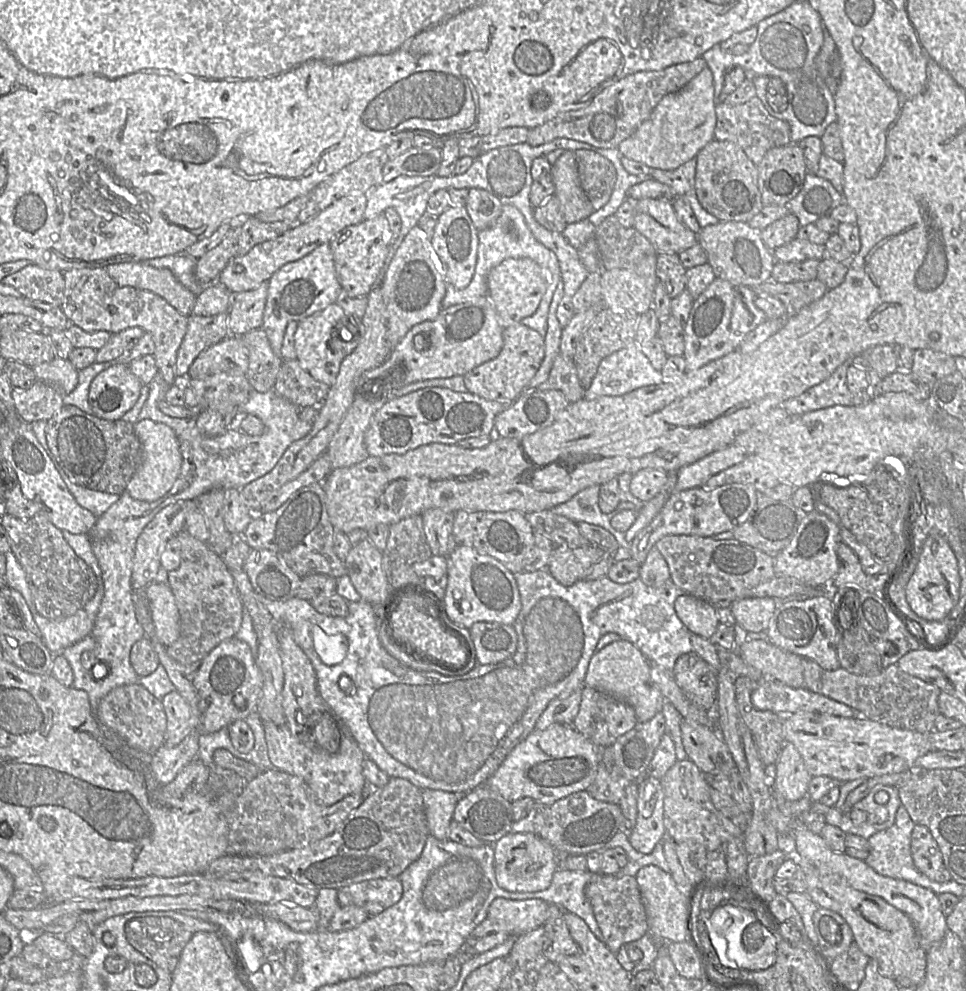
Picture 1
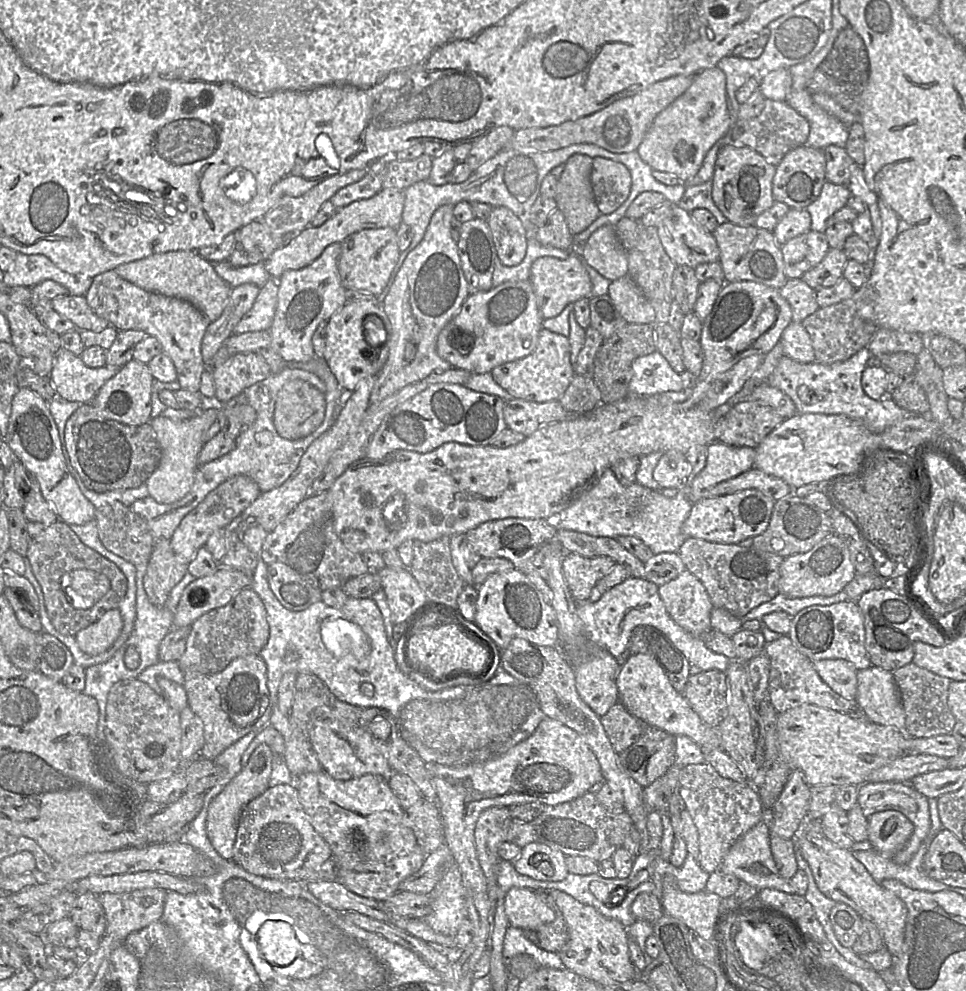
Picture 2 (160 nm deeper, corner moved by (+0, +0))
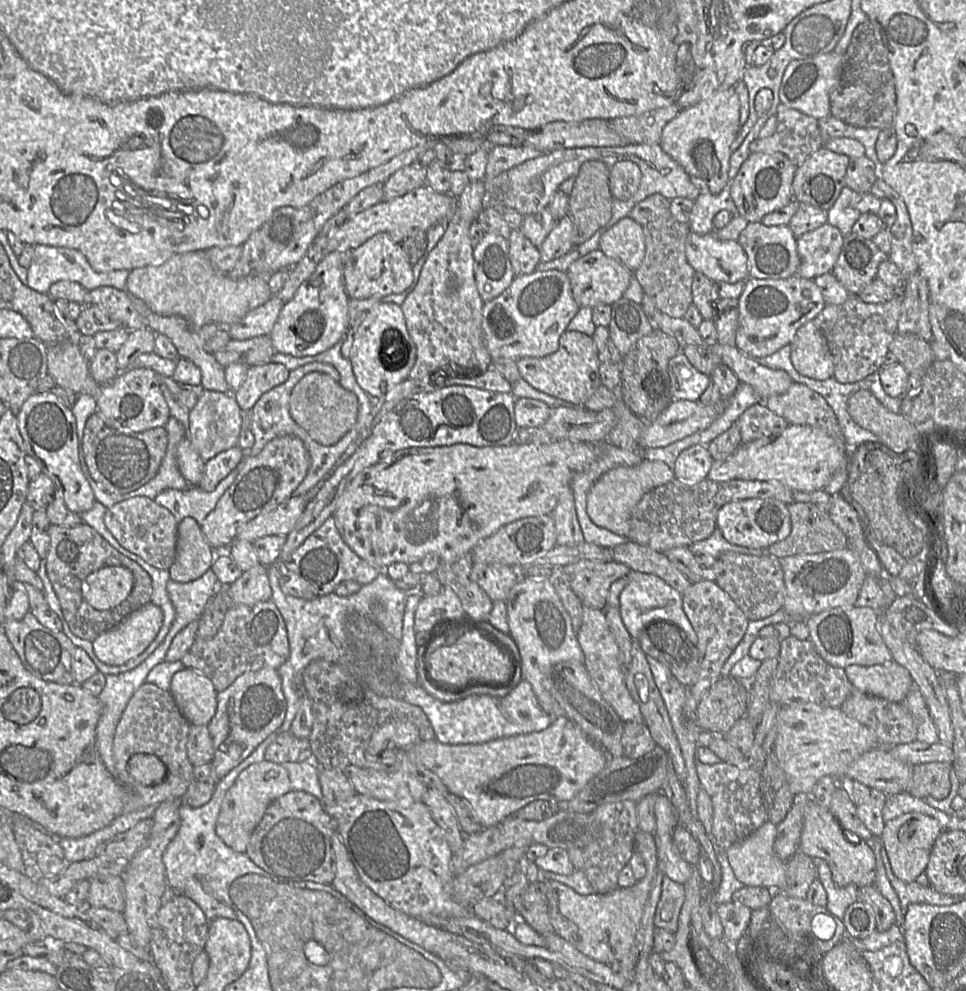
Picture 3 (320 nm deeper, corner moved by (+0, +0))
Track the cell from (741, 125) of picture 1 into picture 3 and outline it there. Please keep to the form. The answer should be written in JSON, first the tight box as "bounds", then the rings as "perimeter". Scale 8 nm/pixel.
{"bounds":[751,103,822,165],"perimeter":[[[779,103],[776,107],[776,131],[767,138],[751,142],[751,153],[781,153],[795,165],[801,165],[822,147],[818,120]]]}

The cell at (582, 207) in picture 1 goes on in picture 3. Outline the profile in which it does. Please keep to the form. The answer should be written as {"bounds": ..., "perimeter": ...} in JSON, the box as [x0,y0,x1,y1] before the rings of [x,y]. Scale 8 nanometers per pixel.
{"bounds":[569,160,614,246],"perimeter":[[[599,160],[584,162],[569,195],[569,213],[574,224],[574,243],[576,246],[587,241],[598,229],[607,224],[612,216],[614,199],[609,188],[609,169]]]}

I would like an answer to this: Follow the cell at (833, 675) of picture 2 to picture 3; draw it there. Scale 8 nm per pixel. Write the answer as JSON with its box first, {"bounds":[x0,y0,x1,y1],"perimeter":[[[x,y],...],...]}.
{"bounds":[844,661,914,702],"perimeter":[[[891,661],[874,666],[844,668],[854,689],[891,702],[902,702],[914,684],[909,671]]]}

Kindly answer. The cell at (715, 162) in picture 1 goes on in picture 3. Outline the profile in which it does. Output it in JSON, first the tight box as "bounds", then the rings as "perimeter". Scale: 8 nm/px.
{"bounds":[727,153,797,223],"perimeter":[[[750,153],[727,187],[739,216],[749,223],[760,222],[765,215],[792,202],[792,182],[797,167],[781,153]]]}

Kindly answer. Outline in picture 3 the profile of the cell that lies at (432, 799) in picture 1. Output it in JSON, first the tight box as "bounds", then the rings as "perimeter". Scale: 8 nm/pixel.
{"bounds":[368,716,607,828],"perimeter":[[[565,716],[553,718],[551,725],[542,731],[505,737],[483,744],[465,745],[443,744],[436,739],[423,741],[414,724],[406,721],[389,721],[374,732],[368,752],[379,755],[386,749],[408,748],[414,749],[419,762],[436,773],[450,793],[470,803],[475,820],[482,828],[491,827],[508,817],[515,816],[519,809],[536,800],[567,803],[575,798],[607,764],[607,755],[602,747]]]}

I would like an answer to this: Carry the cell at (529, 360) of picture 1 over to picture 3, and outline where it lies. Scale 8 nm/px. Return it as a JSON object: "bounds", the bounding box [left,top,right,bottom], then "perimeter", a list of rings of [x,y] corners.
{"bounds":[517,331,601,406],"perimeter":[[[565,331],[556,352],[542,358],[523,357],[517,360],[522,380],[538,391],[575,406],[583,406],[591,394],[601,386],[598,348],[592,336],[576,331]]]}

